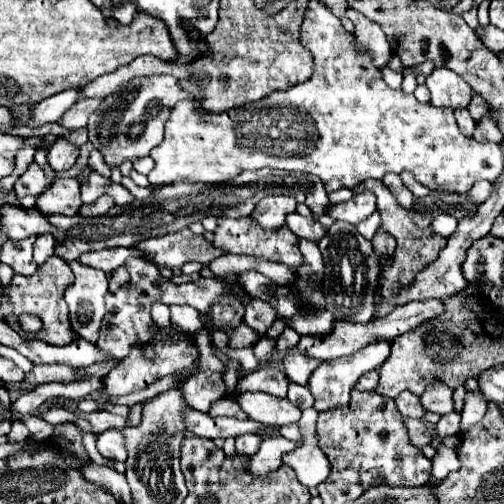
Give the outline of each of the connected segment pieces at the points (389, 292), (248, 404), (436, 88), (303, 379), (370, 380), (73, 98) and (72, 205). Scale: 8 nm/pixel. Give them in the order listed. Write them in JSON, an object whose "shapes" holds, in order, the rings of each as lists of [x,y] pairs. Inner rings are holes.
{"shapes":[[[[367,180],[367,182],[363,182],[363,184],[352,188],[354,195],[363,193],[365,190],[371,190],[371,192],[377,196],[377,204],[379,204],[379,212],[381,212],[381,228],[387,230],[389,234],[393,234],[395,240],[397,240],[395,264],[391,266],[391,272],[385,272],[383,288],[381,288],[383,298],[389,300],[389,298],[395,298],[405,286],[409,286],[409,284],[415,280],[417,272],[421,272],[423,268],[427,268],[431,262],[437,260],[439,250],[447,244],[447,238],[441,236],[441,234],[437,234],[437,232],[433,232],[433,228],[425,228],[425,230],[419,228],[419,226],[413,222],[409,210],[401,208],[401,206],[395,202],[395,198],[387,192],[387,188],[385,188],[385,184],[383,184],[381,180]]],[[[245,392],[235,400],[251,420],[261,422],[269,428],[293,424],[301,418],[301,410],[295,408],[295,404],[291,404],[287,398],[275,398],[261,392]]],[[[435,68],[427,76],[427,88],[431,92],[431,104],[439,108],[467,108],[471,100],[471,88],[467,82],[449,68]]],[[[295,352],[295,356],[287,356],[287,360],[283,360],[285,366],[285,374],[289,376],[291,382],[295,384],[307,384],[311,372],[319,366],[319,360],[311,360],[307,356],[299,356],[299,352]]],[[[371,370],[371,372],[365,372],[365,374],[357,380],[355,388],[367,392],[367,390],[375,390],[377,384],[379,384],[379,372],[377,372],[377,370]]],[[[63,90],[59,94],[53,94],[45,100],[41,100],[37,104],[37,108],[33,110],[33,118],[29,122],[29,126],[43,126],[49,122],[59,122],[61,116],[83,98],[81,90]]],[[[77,178],[55,180],[51,188],[39,194],[35,204],[35,208],[43,214],[63,214],[63,216],[75,216],[79,212],[79,206],[81,206],[81,200],[79,200]]]]}

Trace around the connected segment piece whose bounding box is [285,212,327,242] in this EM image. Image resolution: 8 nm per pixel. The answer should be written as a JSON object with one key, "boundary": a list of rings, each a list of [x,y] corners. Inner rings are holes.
{"boundary":[[[297,212],[287,216],[285,224],[297,238],[305,238],[305,240],[313,240],[313,242],[317,242],[319,236],[323,236],[323,232],[327,232],[315,218],[303,218]]]}

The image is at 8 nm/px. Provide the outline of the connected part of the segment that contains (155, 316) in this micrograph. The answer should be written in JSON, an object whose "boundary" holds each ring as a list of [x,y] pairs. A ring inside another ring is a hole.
{"boundary":[[[156,302],[151,310],[152,319],[164,326],[168,327],[170,324],[170,308],[162,302]]]}

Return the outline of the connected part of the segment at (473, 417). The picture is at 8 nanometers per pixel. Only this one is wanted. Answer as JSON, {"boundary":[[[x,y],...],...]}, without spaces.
{"boundary":[[[466,392],[464,407],[460,413],[459,435],[463,435],[473,424],[477,424],[485,416],[485,408],[487,408],[487,400],[483,400],[483,396],[479,396],[479,392]]]}

